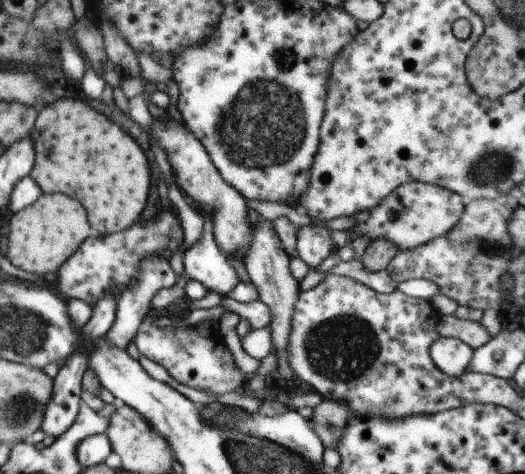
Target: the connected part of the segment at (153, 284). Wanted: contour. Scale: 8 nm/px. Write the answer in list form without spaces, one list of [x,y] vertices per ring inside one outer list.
[[[147,256],[147,260],[143,260],[143,270],[139,278],[131,284],[131,288],[127,288],[127,292],[123,292],[123,296],[118,300],[118,309],[116,321],[113,323],[107,338],[114,343],[117,348],[127,348],[129,342],[134,342],[141,324],[145,322],[145,316],[149,314],[149,302],[153,304],[155,294],[161,288],[170,288],[177,284],[177,274],[171,268],[169,260],[165,256]]]

